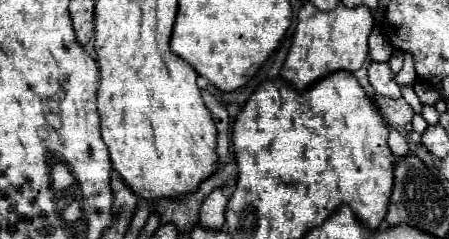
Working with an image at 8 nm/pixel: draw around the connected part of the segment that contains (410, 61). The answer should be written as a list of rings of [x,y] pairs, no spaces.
[[[404,52],[404,66],[396,74],[396,82],[398,84],[412,84],[414,78],[416,78],[416,72],[414,72],[414,56],[410,52]]]

